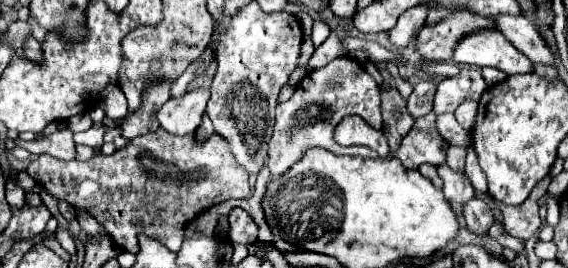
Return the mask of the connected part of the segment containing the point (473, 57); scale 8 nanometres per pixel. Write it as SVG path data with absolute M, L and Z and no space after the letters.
M497 29L473 33L467 35L467 39L461 39L455 47L453 61L457 65L495 67L507 77L517 73L533 73L533 63L521 55Z

